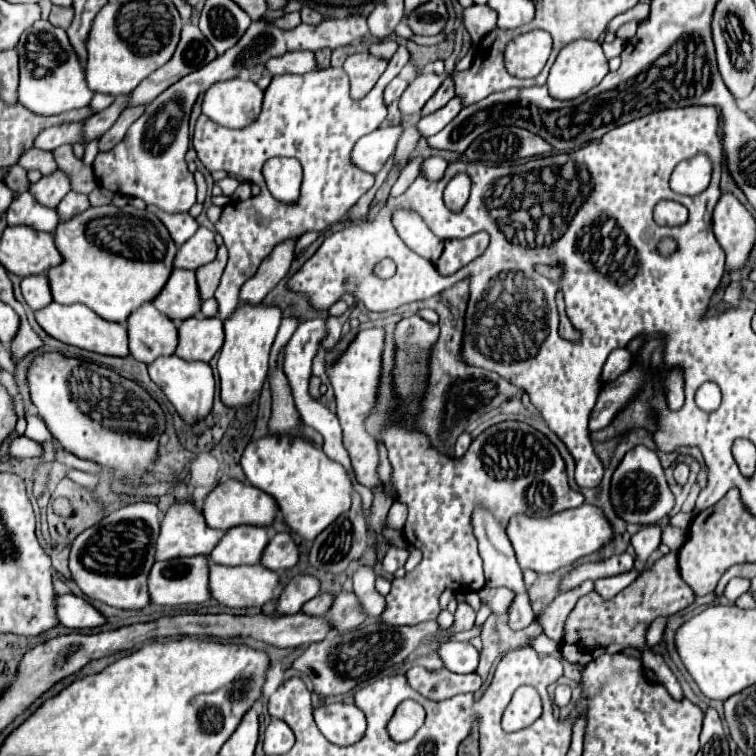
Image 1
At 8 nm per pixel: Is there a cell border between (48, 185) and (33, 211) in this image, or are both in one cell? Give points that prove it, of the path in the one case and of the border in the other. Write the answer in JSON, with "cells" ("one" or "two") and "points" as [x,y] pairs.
{"cells":"two","points":[[28,191],[31,192],[33,196],[35,196],[36,201],[39,201],[41,204],[44,204],[45,206],[49,206],[49,208],[56,208]]}

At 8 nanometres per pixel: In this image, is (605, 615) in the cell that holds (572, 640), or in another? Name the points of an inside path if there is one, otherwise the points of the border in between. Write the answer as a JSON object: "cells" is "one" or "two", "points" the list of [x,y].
{"cells":"one","points":[[571,634],[573,621],[594,609]]}

